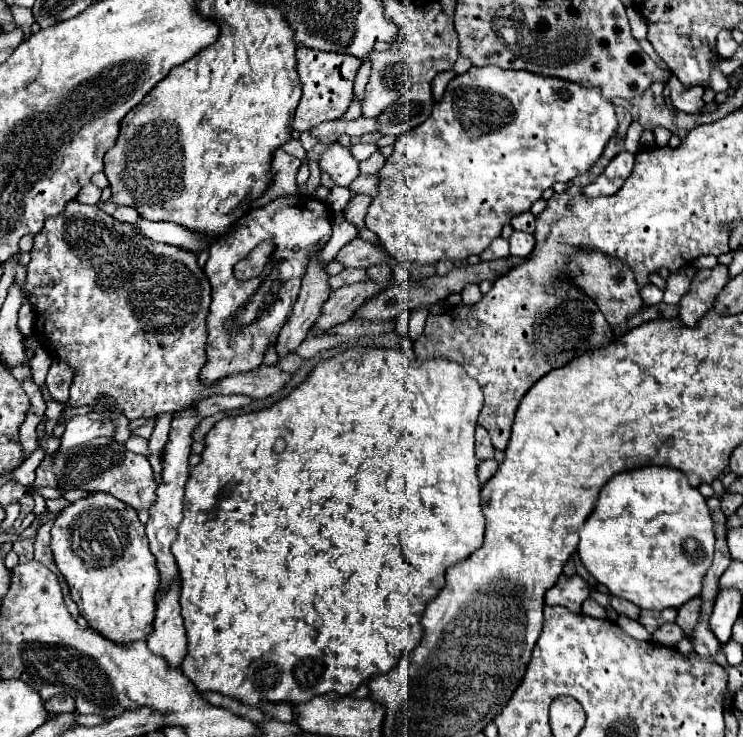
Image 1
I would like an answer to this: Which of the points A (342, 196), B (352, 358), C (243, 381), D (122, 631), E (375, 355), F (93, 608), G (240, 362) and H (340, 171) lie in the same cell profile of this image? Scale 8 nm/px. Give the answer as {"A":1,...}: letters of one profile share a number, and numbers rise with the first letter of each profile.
{"A":1,"B":2,"C":3,"D":4,"E":2,"F":4,"G":5,"H":6}

